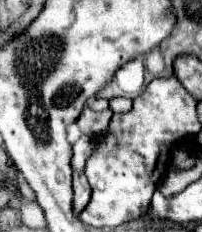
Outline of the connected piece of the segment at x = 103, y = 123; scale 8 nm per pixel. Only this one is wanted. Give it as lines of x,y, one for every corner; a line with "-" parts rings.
85,108
85,110
81,112
79,120
77,120
77,126
79,126
81,132
87,134
87,136
99,136
99,134
105,132
111,116
113,116
113,112
111,112
109,108
103,110
103,112
93,112
91,108

